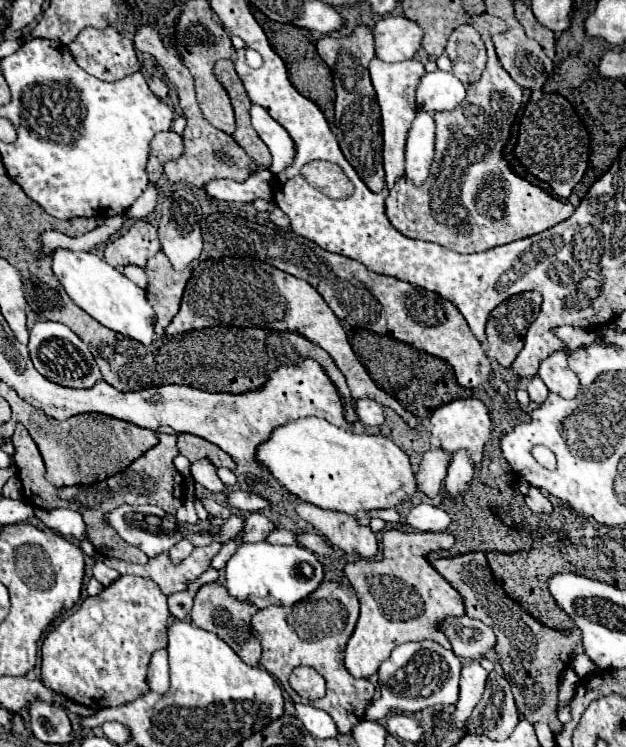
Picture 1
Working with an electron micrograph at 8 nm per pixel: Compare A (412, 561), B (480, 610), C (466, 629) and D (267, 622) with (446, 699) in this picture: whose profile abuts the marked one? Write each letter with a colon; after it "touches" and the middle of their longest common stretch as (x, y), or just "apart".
A: touches (410, 641)
B: apart
C: touches (457, 655)
D: touches (367, 708)

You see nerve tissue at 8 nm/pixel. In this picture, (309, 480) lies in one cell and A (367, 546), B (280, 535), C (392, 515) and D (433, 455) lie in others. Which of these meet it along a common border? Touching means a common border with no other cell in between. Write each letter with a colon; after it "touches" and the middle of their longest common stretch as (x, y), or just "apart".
A: touches (315, 504)
B: apart
C: touches (381, 509)
D: touches (416, 481)

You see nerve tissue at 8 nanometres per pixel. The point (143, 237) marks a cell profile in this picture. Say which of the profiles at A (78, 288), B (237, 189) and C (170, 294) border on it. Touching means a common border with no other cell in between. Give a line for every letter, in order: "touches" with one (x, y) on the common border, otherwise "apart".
A: touches (108, 263)
B: apart
C: touches (149, 258)

